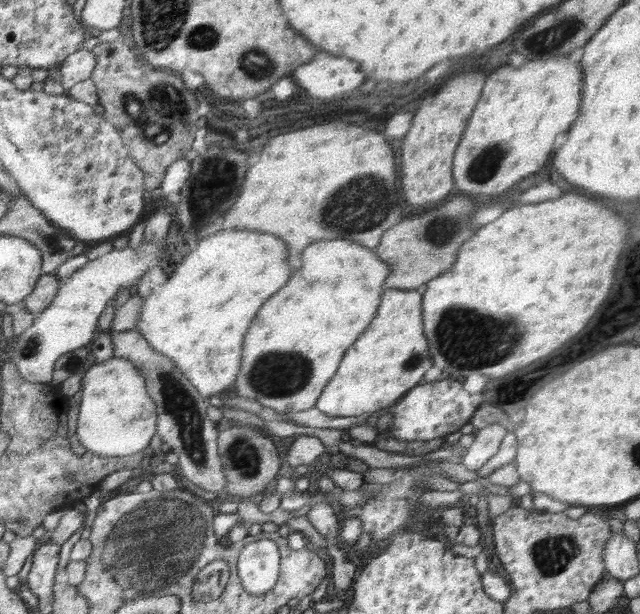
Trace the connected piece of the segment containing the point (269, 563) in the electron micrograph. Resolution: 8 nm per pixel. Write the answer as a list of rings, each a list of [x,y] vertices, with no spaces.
[[[269,536],[247,544],[237,561],[238,576],[251,595],[266,595],[278,581],[279,568],[278,544]]]

